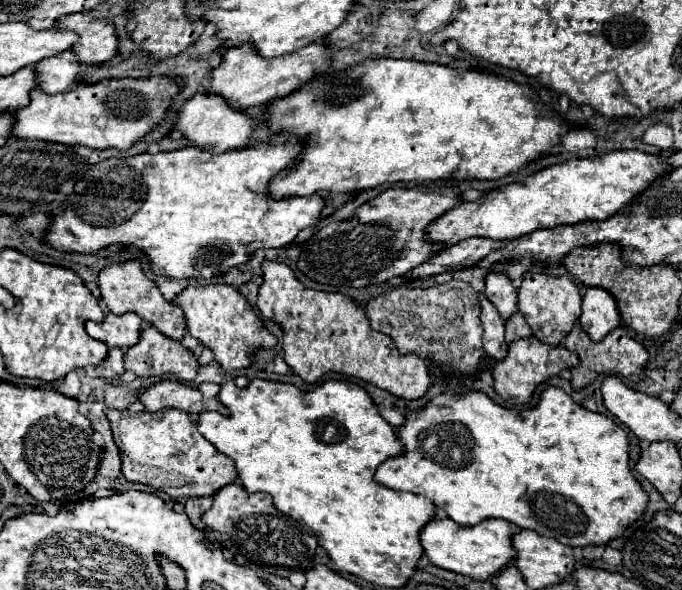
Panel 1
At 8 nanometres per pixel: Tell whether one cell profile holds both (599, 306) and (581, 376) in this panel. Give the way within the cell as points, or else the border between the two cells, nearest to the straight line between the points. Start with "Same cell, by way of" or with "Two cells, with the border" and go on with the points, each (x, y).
Two cells, with the border (578, 323), (588, 334), (588, 337), (595, 342), (605, 339), (610, 331), (613, 331), (617, 326), (621, 326)

